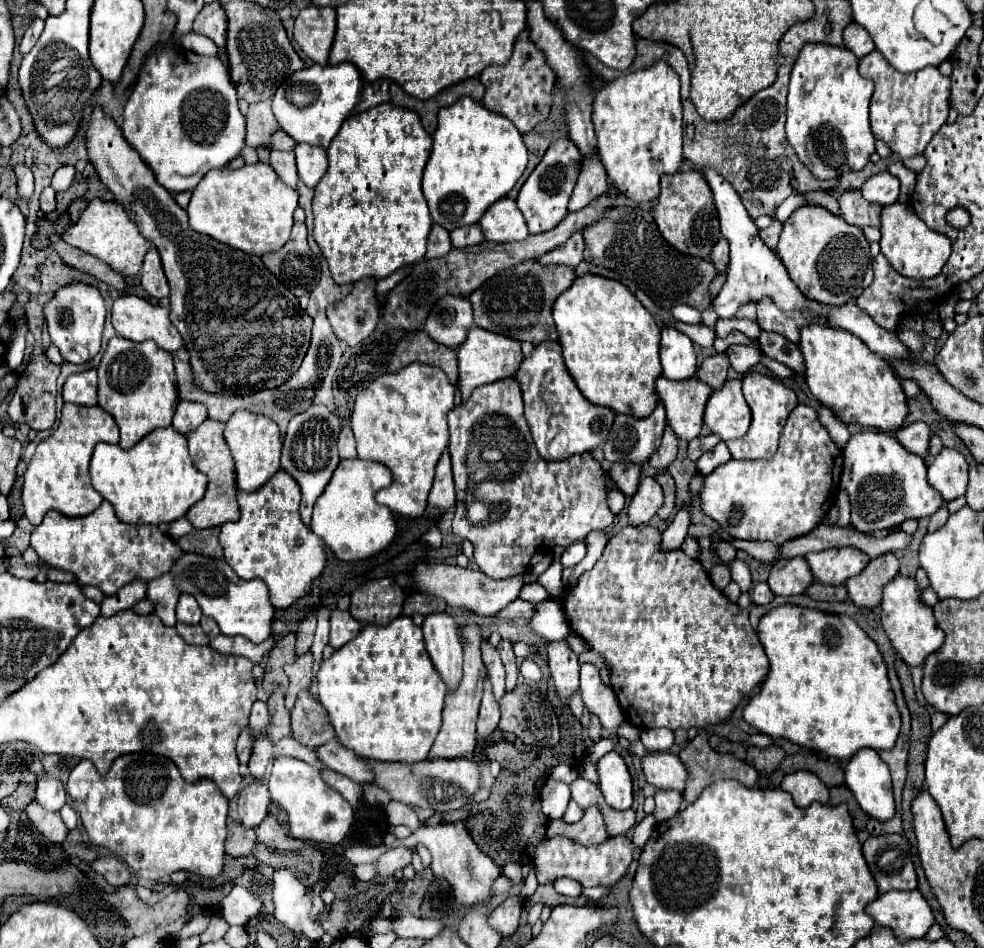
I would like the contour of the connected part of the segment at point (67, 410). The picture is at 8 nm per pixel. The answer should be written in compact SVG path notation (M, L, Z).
M65 404L61 410L59 428L43 442L37 444L37 450L27 466L23 476L23 508L31 524L39 524L49 510L57 510L65 516L87 516L99 508L103 496L91 486L89 480L89 458L97 442L117 442L119 428L109 412L99 406L77 406Z

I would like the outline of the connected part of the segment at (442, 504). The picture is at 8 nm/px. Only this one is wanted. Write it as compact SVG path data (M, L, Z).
M449 452L443 454L443 458L437 464L437 474L435 474L435 482L433 488L429 492L429 504L431 508L439 508L439 510L447 510L455 504L455 488L453 488L453 474L451 474L451 458Z

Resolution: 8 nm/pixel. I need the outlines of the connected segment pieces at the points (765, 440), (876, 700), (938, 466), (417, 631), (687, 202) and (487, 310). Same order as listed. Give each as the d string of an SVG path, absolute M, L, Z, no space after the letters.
M747 372L743 376L743 396L751 408L751 426L749 432L743 438L737 440L729 440L727 446L731 450L733 458L741 458L741 460L767 460L775 454L777 450L777 440L779 440L779 432L783 430L783 424L789 416L789 412L797 406L797 396L791 388L787 388L785 384L781 384L779 380L759 374L759 372Z
M781 604L761 616L757 626L757 636L769 658L769 674L751 702L743 710L743 720L757 728L761 734L773 738L785 738L793 744L825 752L827 756L849 760L859 748L859 752L849 760L845 768L845 782L853 792L861 810L871 818L881 822L895 814L895 802L891 792L891 774L887 764L879 758L875 750L887 750L895 746L901 716L895 706L895 696L887 678L887 668L877 650L877 644L849 618L839 614L827 614L821 610L811 610L795 604Z
M943 448L929 466L929 484L941 492L943 500L955 500L965 494L967 488L967 462L963 454L951 448Z
M399 616L387 626L365 626L351 642L335 650L329 660L321 662L317 672L319 700L329 712L329 720L337 732L337 740L361 758L387 762L421 762L429 758L429 750L441 726L447 686L423 644L421 626L409 616Z
M683 170L661 178L661 194L655 202L653 218L663 238L683 254L707 258L721 236L713 192L699 170Z
M539 262L519 264L519 268L511 268L511 272L499 272L495 280L489 280L483 284L483 288L469 296L473 304L475 324L519 342L541 344L547 340L557 340L555 324L551 320L551 304L559 292L569 288L571 280L575 280L573 268L547 268Z

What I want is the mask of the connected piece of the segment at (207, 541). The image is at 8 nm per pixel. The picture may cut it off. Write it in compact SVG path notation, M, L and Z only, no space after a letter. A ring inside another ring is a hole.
M209 528L209 530L191 530L189 534L181 536L177 540L183 552L199 552L207 554L211 558L223 558L223 550L219 546L219 528Z

